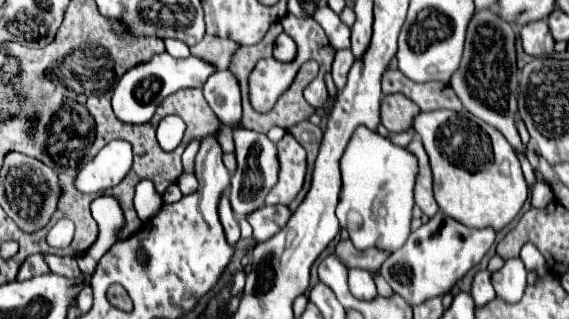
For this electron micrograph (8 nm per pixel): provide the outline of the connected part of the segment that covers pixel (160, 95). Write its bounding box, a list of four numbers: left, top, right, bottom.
[113,52,215,124]

